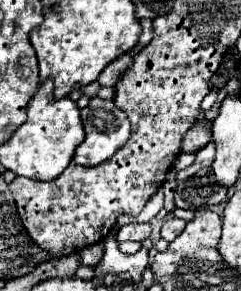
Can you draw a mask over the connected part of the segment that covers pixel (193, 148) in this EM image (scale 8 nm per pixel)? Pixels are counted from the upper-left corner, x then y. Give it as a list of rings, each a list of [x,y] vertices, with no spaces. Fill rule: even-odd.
[[[205,120],[201,124],[195,124],[183,138],[181,150],[183,152],[197,152],[199,148],[203,148],[207,142],[211,140],[211,134],[205,128]]]

